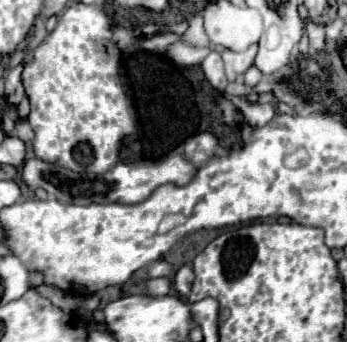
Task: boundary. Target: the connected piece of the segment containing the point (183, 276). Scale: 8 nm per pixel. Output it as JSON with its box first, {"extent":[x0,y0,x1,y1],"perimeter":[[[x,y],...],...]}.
{"extent":[173,265,193,299],"perimeter":[[[183,265],[177,273],[175,273],[175,279],[173,279],[173,287],[175,291],[179,293],[181,299],[185,299],[191,291],[191,285],[193,285],[193,269],[189,265]]]}

